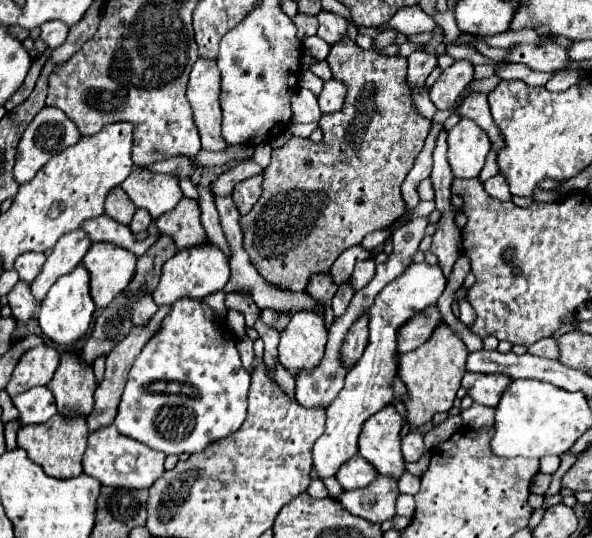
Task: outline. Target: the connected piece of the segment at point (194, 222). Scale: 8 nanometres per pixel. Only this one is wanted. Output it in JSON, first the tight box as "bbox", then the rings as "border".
{"bbox":[154,195,206,249],"border":[[[186,195],[172,211],[160,215],[154,223],[160,233],[168,233],[174,239],[178,249],[188,249],[206,241],[206,231],[202,231],[200,223],[198,203],[194,199],[188,199]]]}

